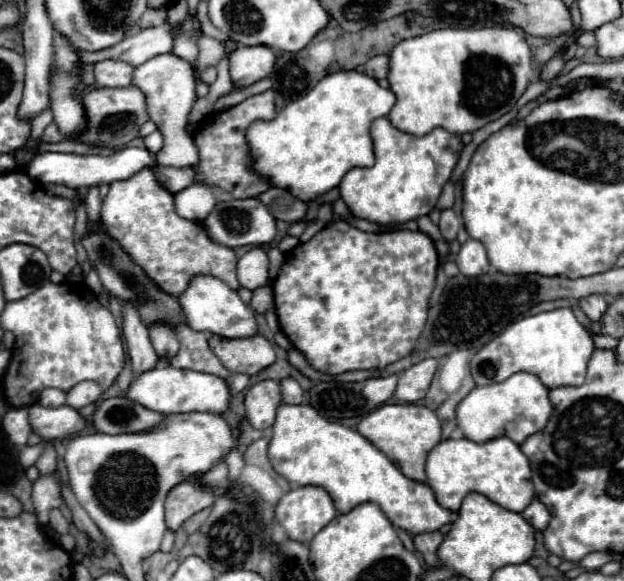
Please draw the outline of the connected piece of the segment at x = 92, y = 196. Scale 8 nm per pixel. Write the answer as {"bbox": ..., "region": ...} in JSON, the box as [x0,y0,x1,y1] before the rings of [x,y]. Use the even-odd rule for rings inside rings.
{"bbox":[87,184,109,224],"region":[[[97,184],[97,186],[91,186],[89,192],[87,192],[87,218],[91,224],[97,224],[99,222],[99,216],[101,216],[101,202],[103,198],[107,196],[109,192],[109,186],[107,184]]]}

